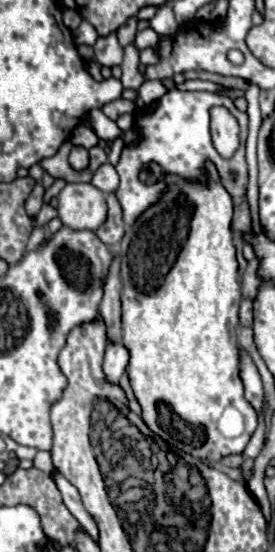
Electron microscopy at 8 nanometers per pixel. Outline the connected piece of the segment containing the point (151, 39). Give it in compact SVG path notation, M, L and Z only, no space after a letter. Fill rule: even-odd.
M152 27L140 31L140 33L136 35L134 45L136 45L138 49L146 49L146 47L154 47L154 49L156 49L156 47L158 47L158 35L156 35L156 31L154 31Z

